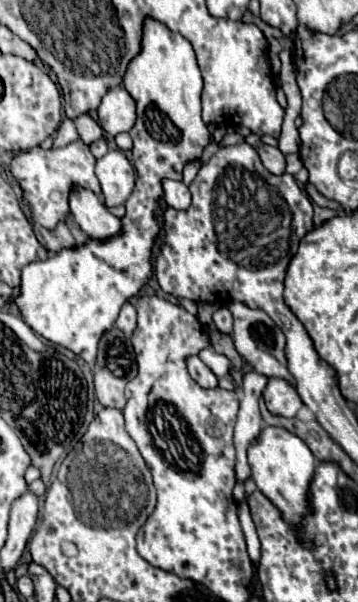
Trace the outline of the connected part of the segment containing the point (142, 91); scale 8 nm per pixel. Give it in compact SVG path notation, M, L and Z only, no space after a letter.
M146 19L144 23L144 39L142 39L142 51L130 61L130 67L124 75L126 91L134 95L138 119L136 125L130 129L130 137L134 141L132 153L134 153L134 167L138 171L136 187L126 201L126 215L120 219L122 229L120 233L108 237L108 239L86 239L86 243L62 249L54 255L50 255L46 261L30 263L22 269L22 285L20 295L16 297L18 309L24 315L24 321L40 333L44 339L48 339L54 345L66 347L80 355L90 367L96 363L98 353L98 341L100 337L112 329L116 323L116 317L122 309L122 305L140 293L140 289L152 279L152 247L160 233L160 221L156 217L158 213L158 201L164 197L162 181L174 179L182 181L182 169L186 163L200 159L202 151L210 143L210 131L206 123L202 121L202 105L200 105L200 93L202 93L202 77L198 63L194 59L194 49L190 43L178 35L172 33L168 27L154 19Z

